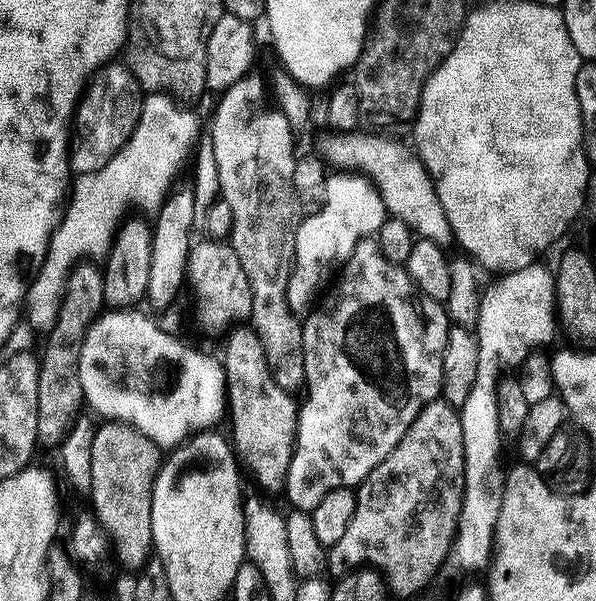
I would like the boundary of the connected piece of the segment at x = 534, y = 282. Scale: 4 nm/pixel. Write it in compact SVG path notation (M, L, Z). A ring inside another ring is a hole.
M535 262L529 264L526 268L521 268L515 272L508 272L499 275L490 285L485 285L484 291L482 292L482 301L480 302L480 314L478 315L478 323L476 325L476 335L478 337L478 349L480 350L480 362L476 362L476 382L472 382L472 394L468 394L468 398L464 398L464 402L460 406L460 415L462 418L462 433L464 434L464 458L466 463L470 465L470 492L464 490L464 498L462 499L462 509L460 510L460 518L458 519L458 531L462 533L459 536L458 533L454 535L454 545L450 547L450 553L446 555L446 561L442 564L442 572L445 575L458 576L461 572L474 572L477 568L485 569L487 565L491 563L494 554L495 545L495 532L498 526L498 519L500 518L500 505L498 504L498 482L504 478L504 468L498 465L498 451L502 448L502 443L504 443L504 437L498 428L498 401L499 401L499 391L500 383L498 384L498 379L502 376L502 371L505 368L514 368L517 364L522 364L530 356L530 351L533 348L538 348L541 344L546 344L554 336L554 320L556 324L556 276L553 271L550 272L548 269L542 265L542 262Z

